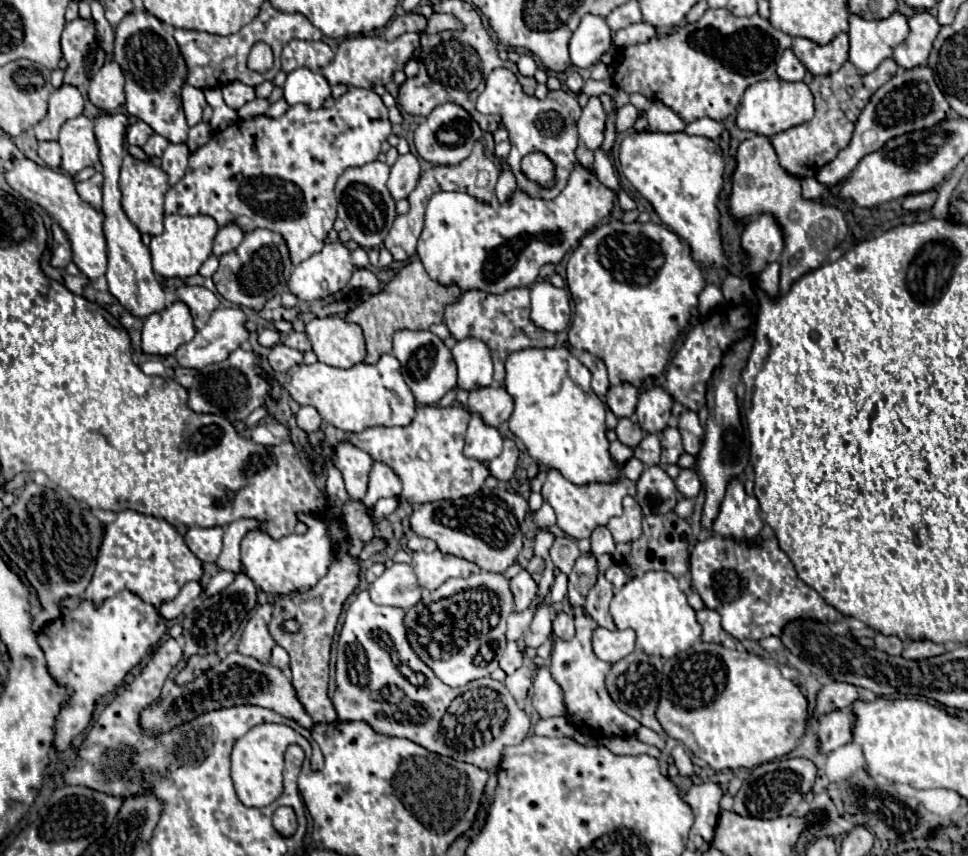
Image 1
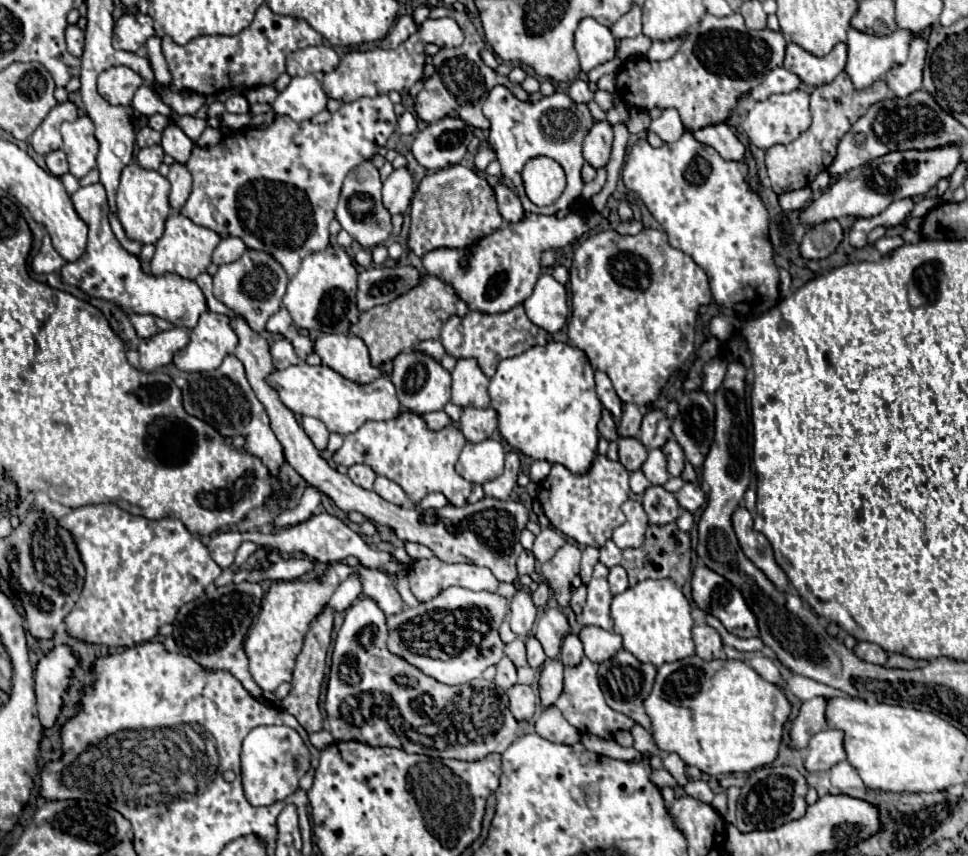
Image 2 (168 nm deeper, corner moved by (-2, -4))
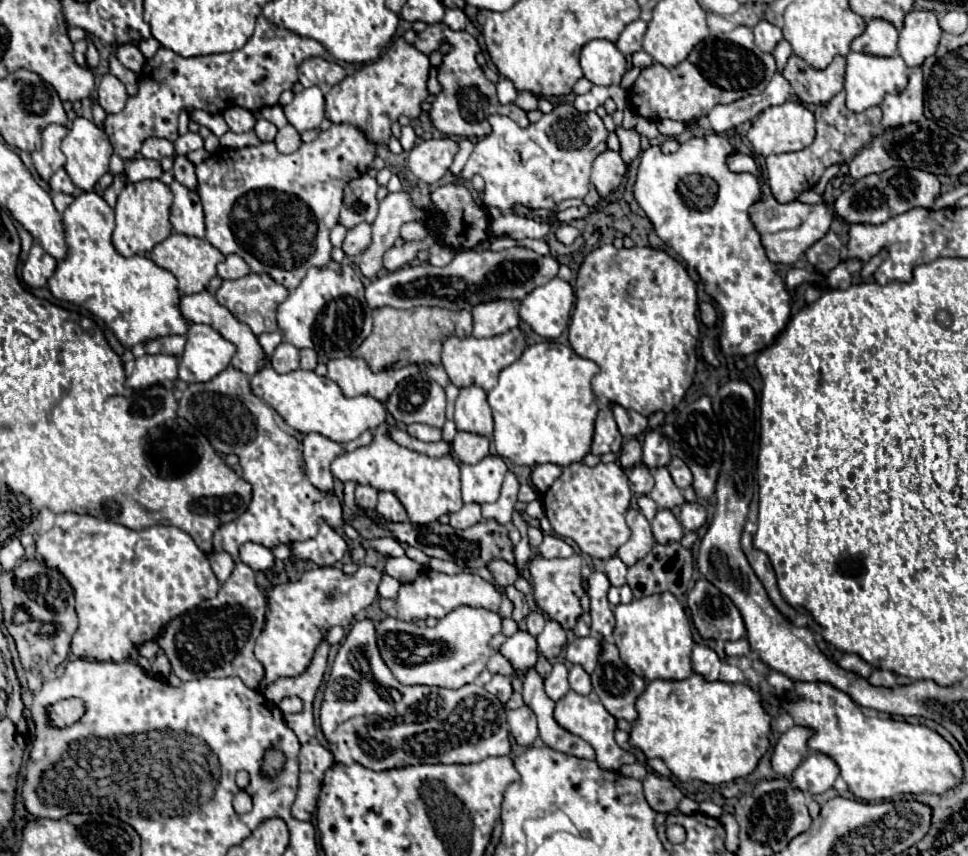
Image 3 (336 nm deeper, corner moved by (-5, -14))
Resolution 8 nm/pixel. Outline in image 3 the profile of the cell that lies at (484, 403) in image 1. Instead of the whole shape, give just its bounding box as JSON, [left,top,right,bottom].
[451,433,489,465]

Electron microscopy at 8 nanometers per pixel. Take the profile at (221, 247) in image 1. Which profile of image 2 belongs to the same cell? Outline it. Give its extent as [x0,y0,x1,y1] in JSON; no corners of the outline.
[212,237,246,265]

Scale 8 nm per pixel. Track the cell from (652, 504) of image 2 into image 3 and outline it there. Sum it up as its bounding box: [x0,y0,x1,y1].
[651,509,683,543]

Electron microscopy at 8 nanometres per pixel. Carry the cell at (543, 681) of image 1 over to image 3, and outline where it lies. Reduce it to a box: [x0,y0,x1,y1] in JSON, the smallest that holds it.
[545,663,569,701]

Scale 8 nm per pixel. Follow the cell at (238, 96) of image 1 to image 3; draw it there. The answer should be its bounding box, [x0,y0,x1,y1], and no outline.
[223,107,255,133]

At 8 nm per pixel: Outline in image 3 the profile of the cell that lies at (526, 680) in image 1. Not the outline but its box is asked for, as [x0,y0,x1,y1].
[507,707,537,747]

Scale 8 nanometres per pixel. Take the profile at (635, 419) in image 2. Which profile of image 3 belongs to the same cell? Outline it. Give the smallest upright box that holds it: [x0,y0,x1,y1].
[619,439,641,471]

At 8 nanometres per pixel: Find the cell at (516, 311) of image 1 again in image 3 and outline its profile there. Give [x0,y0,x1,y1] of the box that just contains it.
[441,329,525,391]

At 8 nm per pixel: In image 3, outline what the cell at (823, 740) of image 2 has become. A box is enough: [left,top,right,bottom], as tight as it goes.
[789,753,839,795]

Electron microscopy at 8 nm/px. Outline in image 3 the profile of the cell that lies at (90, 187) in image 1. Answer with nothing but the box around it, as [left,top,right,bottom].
[47,191,187,349]

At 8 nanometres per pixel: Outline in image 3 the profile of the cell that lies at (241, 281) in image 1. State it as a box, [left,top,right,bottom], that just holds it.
[215,273,289,335]

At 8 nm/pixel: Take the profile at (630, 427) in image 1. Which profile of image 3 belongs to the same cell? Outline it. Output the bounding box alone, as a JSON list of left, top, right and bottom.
[629,465,653,495]

